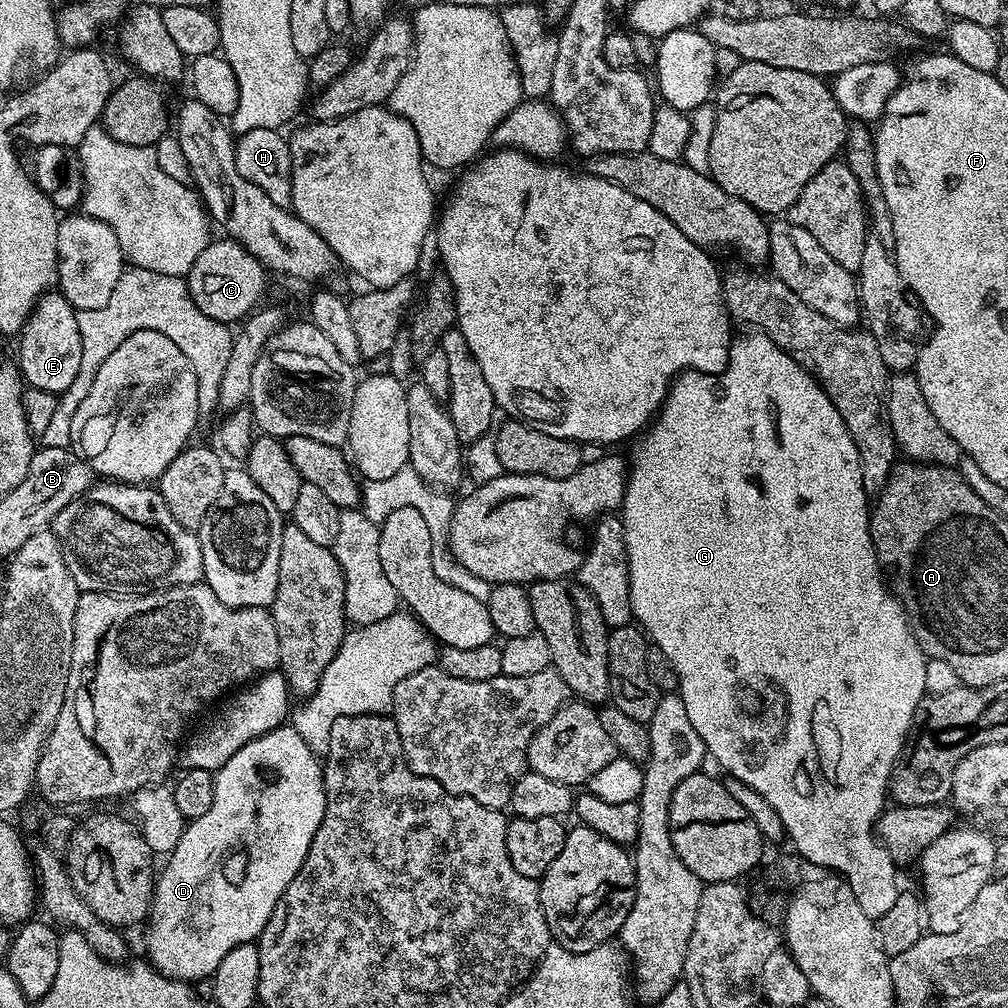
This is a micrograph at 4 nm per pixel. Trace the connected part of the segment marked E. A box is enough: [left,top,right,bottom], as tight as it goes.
[18,291,82,396]

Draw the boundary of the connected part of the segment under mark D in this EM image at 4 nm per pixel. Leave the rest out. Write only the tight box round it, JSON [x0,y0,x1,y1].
[146,726,326,982]

